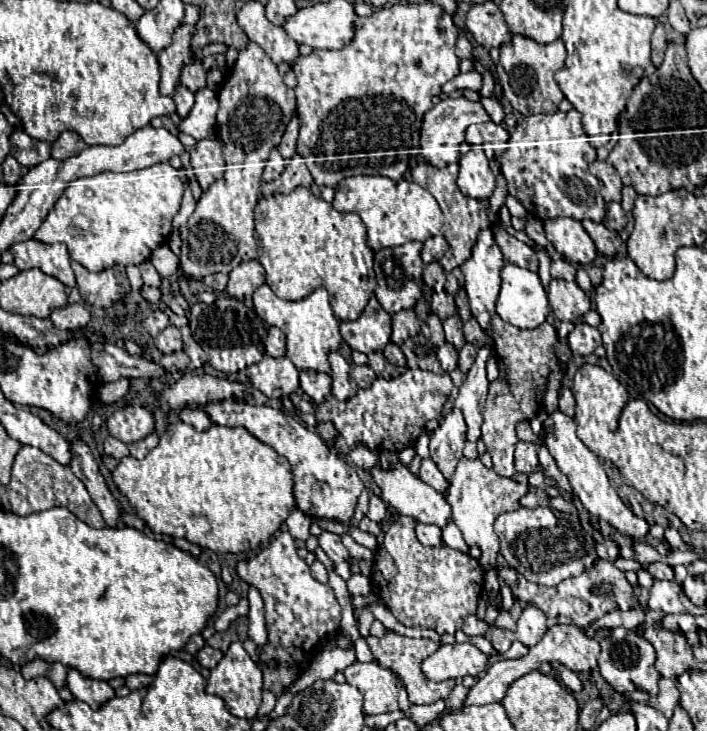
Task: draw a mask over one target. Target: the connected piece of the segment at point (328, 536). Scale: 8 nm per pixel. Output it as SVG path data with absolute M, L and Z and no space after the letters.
M322 532L320 538L320 548L334 560L336 564L336 574L342 578L342 580L348 580L350 578L350 564L348 564L348 550L344 548L342 540L338 534L332 534L332 532Z

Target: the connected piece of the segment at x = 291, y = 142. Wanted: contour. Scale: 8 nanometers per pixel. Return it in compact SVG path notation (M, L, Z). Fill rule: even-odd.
M294 116L292 122L288 124L288 130L284 132L282 144L278 146L282 158L292 158L296 154L296 138L298 138L298 116Z

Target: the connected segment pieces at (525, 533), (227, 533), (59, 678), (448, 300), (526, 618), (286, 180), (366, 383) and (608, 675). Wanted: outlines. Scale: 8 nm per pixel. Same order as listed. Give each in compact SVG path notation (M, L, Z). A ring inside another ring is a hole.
M548 506L504 512L496 518L494 528L500 536L500 554L508 566L534 584L556 586L570 576L580 576L598 558L594 538L580 526L580 522L570 518L558 520Z
M178 420L166 428L158 446L150 450L144 460L126 456L112 474L120 492L130 500L136 514L150 526L152 532L186 538L188 542L212 552L240 554L256 550L284 524L284 520L296 508L290 462L272 446L254 438L242 426L228 428L212 424L208 430L198 432L196 428Z
M56 662L56 664L50 664L50 676L48 678L56 688L62 688L66 684L66 672L68 670L62 664Z
M434 292L434 296L432 296L432 312L434 312L440 320L446 320L448 316L456 314L454 296L450 296L450 294L446 294L446 292Z
M530 606L528 610L522 610L522 614L518 618L516 640L520 640L528 648L536 646L536 642L540 642L540 638L544 636L544 630L548 630L548 626L546 626L546 618L544 618L544 614L540 614L540 610L536 610L534 606Z
M296 154L294 158L292 158L292 162L286 166L286 170L282 172L282 176L280 176L280 184L278 184L278 190L276 192L280 192L280 194L288 194L288 192L292 192L294 188L298 188L298 186L310 186L312 184L312 176L310 176L310 172L306 170L306 166L302 164L302 162L298 162L300 160L300 156Z
M354 366L354 380L358 388L370 388L372 382L376 380L376 374L370 366Z
M614 628L600 646L602 646L602 652L598 658L598 668L602 678L612 686L612 690L622 694L636 688L636 690L648 692L650 696L658 694L660 674L654 668L656 652L654 652L654 646L644 636L638 636L628 628Z

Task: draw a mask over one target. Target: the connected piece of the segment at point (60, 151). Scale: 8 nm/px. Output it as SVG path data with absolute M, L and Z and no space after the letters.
M62 132L58 140L52 144L52 158L54 160L66 160L70 156L78 156L88 144L76 134L76 132Z

